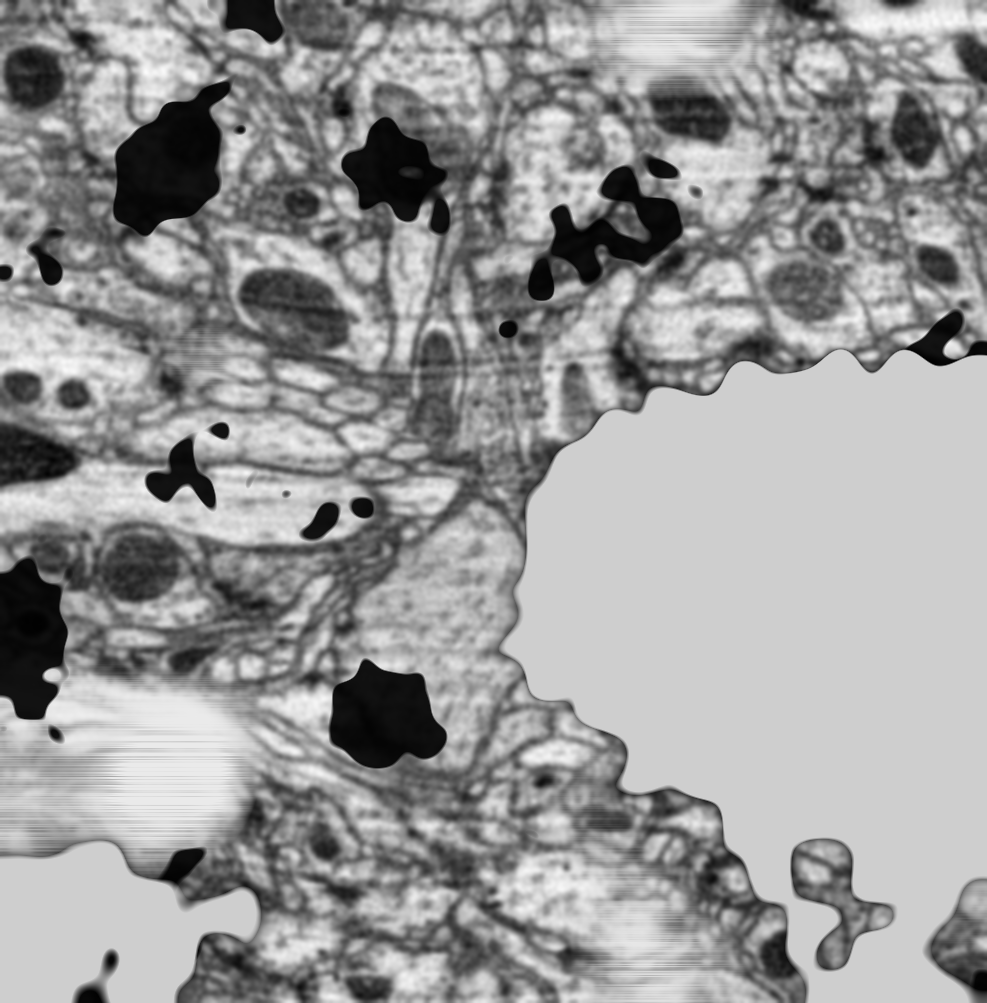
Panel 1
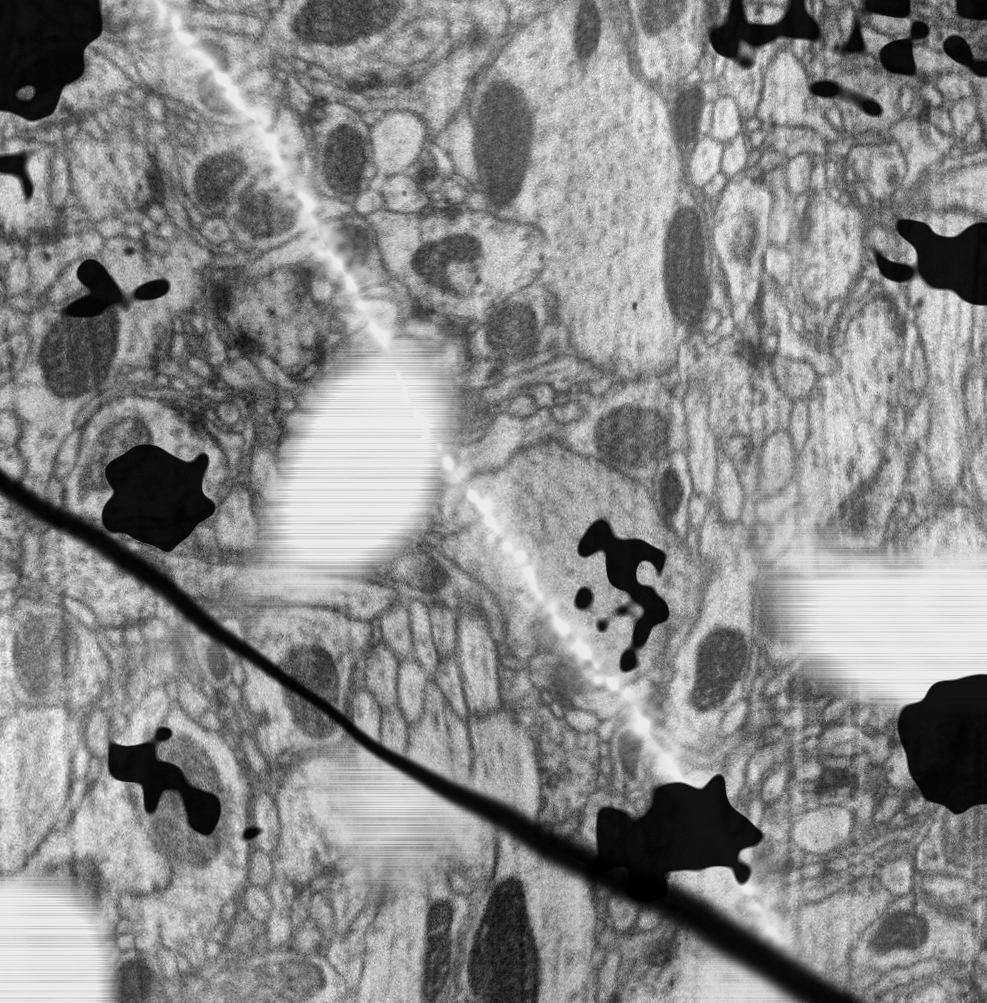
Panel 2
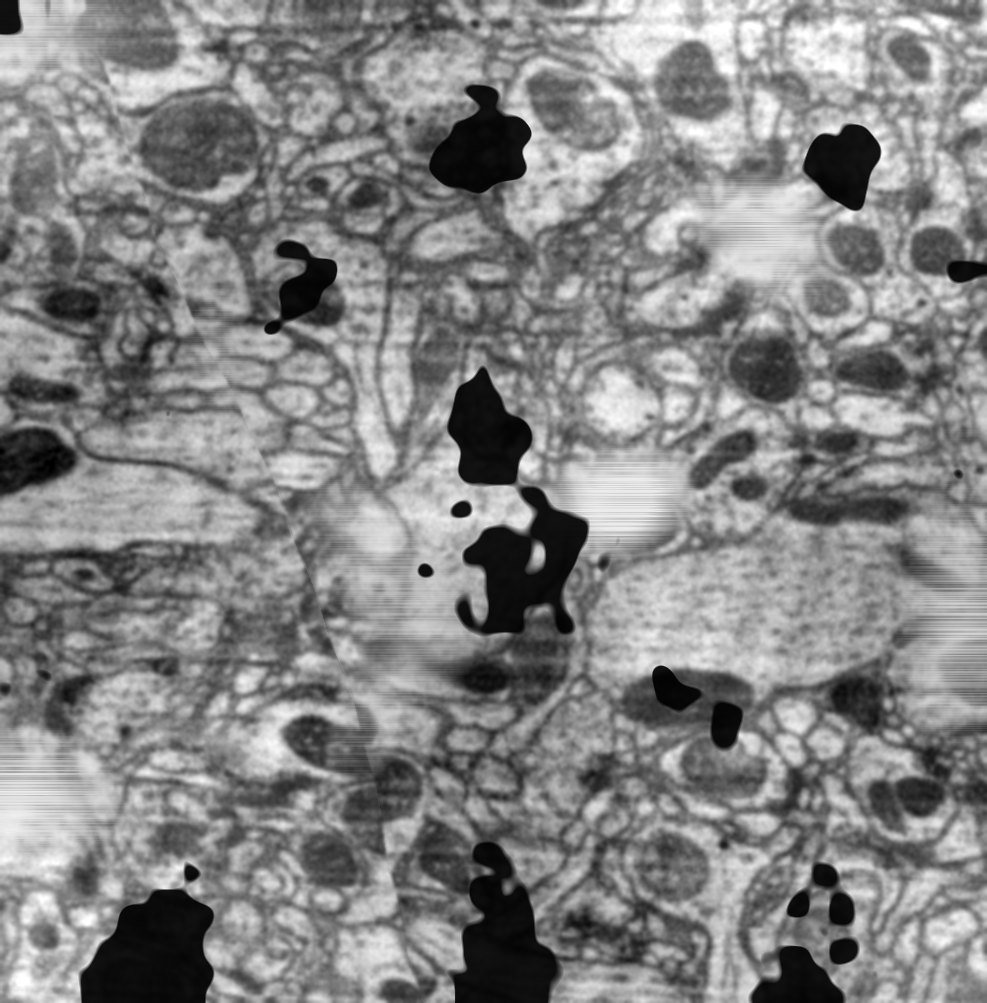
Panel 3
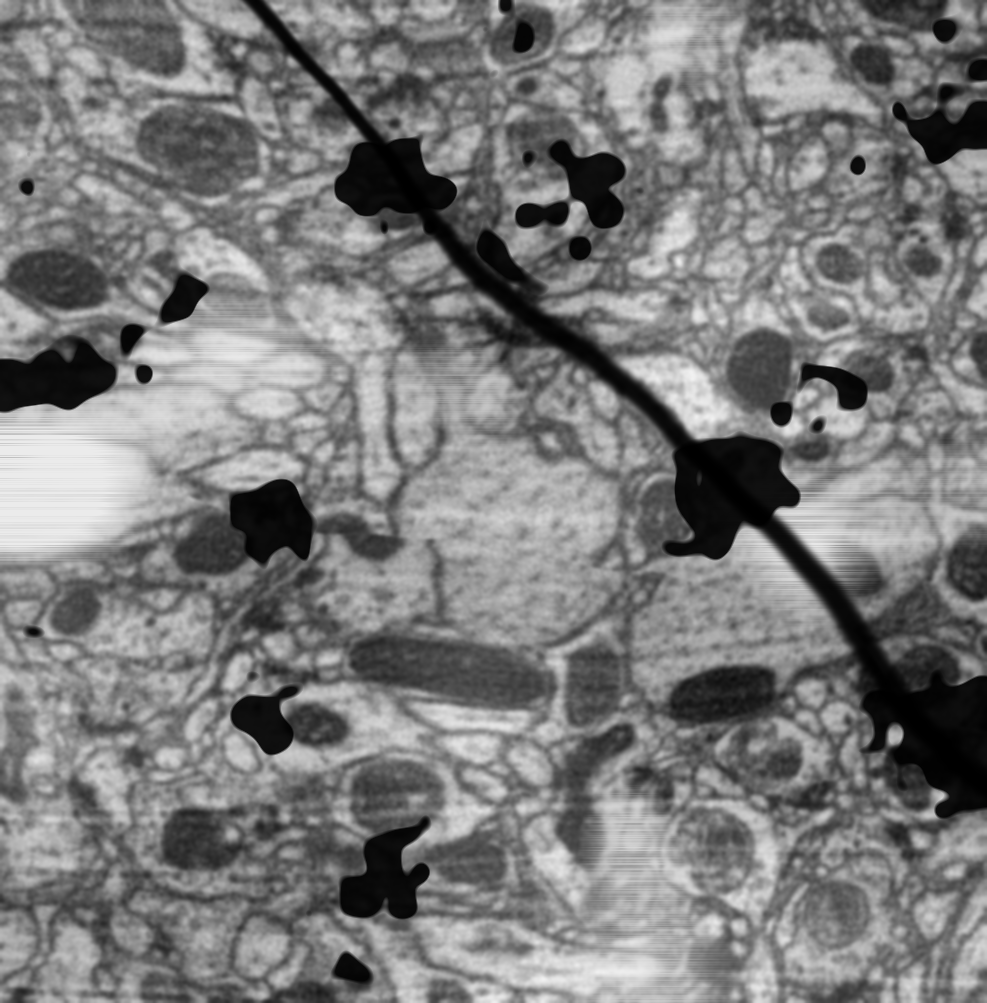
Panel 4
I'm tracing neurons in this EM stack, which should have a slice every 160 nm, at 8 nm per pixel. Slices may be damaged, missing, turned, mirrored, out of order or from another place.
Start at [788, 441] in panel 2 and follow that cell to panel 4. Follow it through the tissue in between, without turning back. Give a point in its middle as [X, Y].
[528, 758]

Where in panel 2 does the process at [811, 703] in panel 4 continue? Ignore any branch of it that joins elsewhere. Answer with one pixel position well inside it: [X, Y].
[706, 158]

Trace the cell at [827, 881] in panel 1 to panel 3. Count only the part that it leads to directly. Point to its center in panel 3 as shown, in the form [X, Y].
[764, 825]

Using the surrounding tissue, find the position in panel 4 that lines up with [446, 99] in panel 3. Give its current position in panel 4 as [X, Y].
[427, 150]

